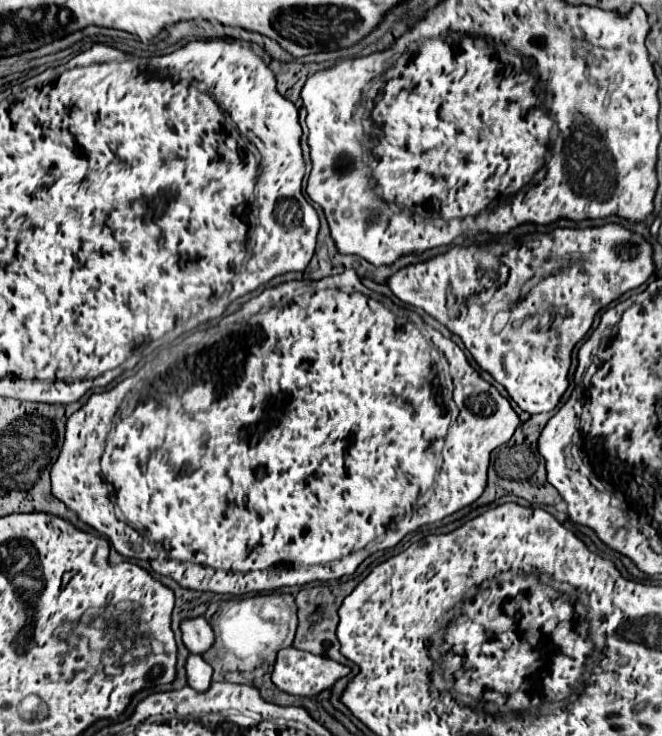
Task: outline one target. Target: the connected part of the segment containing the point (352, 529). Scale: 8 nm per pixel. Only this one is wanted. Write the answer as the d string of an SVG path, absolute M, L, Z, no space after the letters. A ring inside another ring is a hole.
M353 270L317 282L293 280L263 290L245 302L239 312L221 318L219 324L197 330L185 336L177 346L157 352L153 360L127 380L135 380L133 386L115 386L113 390L93 394L89 402L67 420L65 444L51 468L53 494L85 524L101 532L125 558L137 556L139 560L147 560L155 572L173 578L183 588L217 594L243 596L353 574L373 552L393 548L409 532L439 522L475 502L487 484L491 450L505 444L519 426L519 416L509 400L479 376L461 348L427 325L415 312L397 308L385 296L373 296L371 290L359 284ZM397 310L403 310L407 316L397 316Z

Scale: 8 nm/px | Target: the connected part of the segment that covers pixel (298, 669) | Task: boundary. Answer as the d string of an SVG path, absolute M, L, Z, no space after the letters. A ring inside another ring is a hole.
M285 648L277 656L273 682L287 694L313 698L323 690L333 688L333 684L349 672L349 666L331 658L307 654L297 648Z

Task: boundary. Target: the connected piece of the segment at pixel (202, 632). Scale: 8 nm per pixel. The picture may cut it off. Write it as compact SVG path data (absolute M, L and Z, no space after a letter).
M203 616L185 618L181 622L181 632L183 632L183 644L191 654L203 654L213 644L213 630Z

